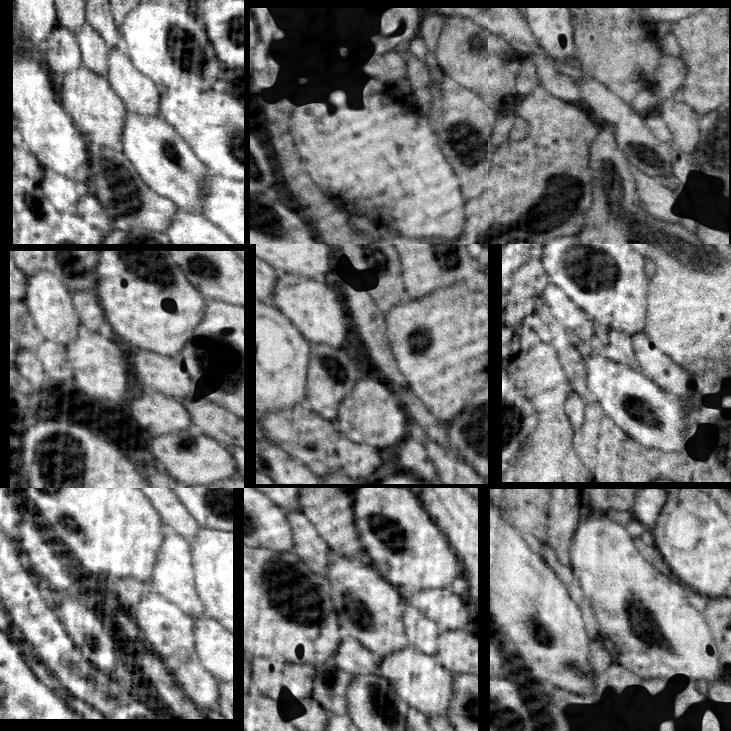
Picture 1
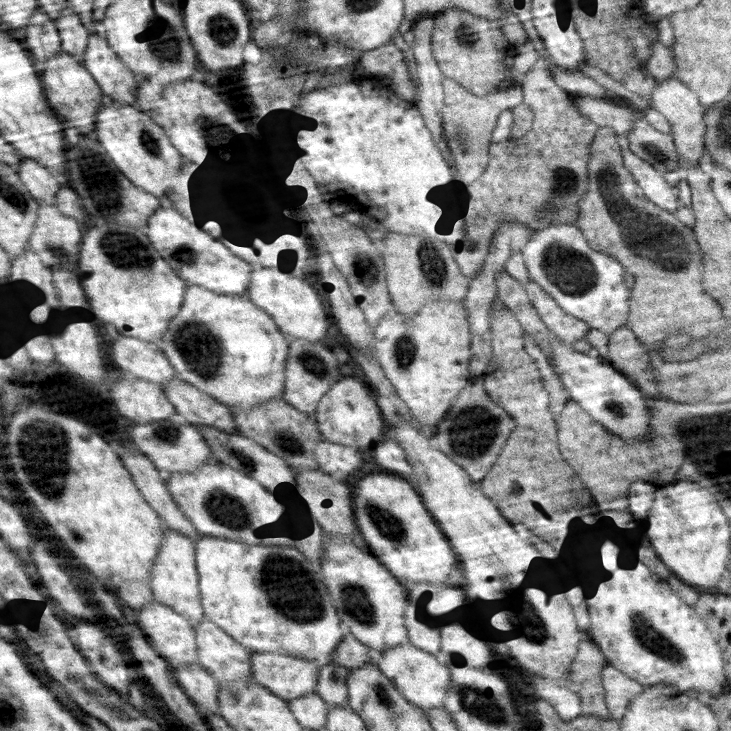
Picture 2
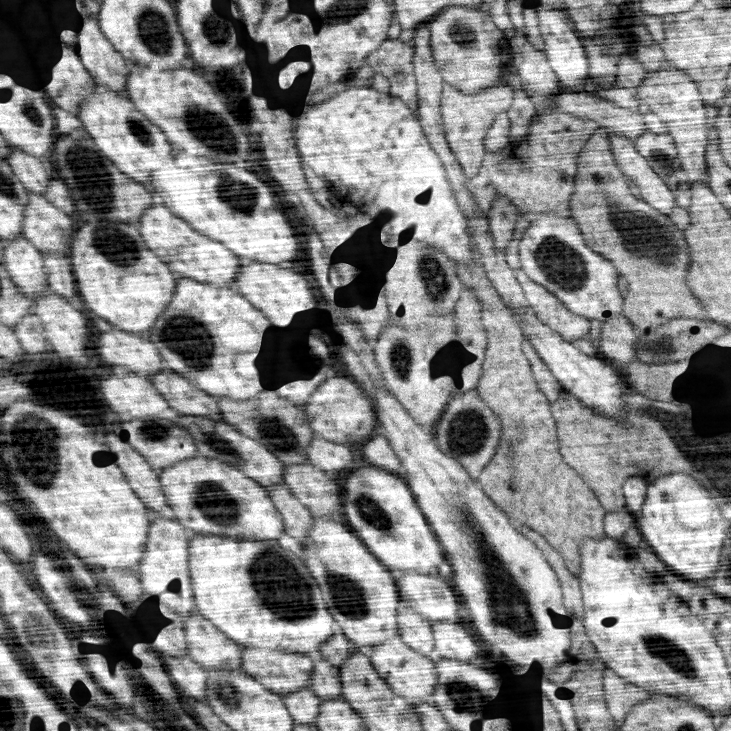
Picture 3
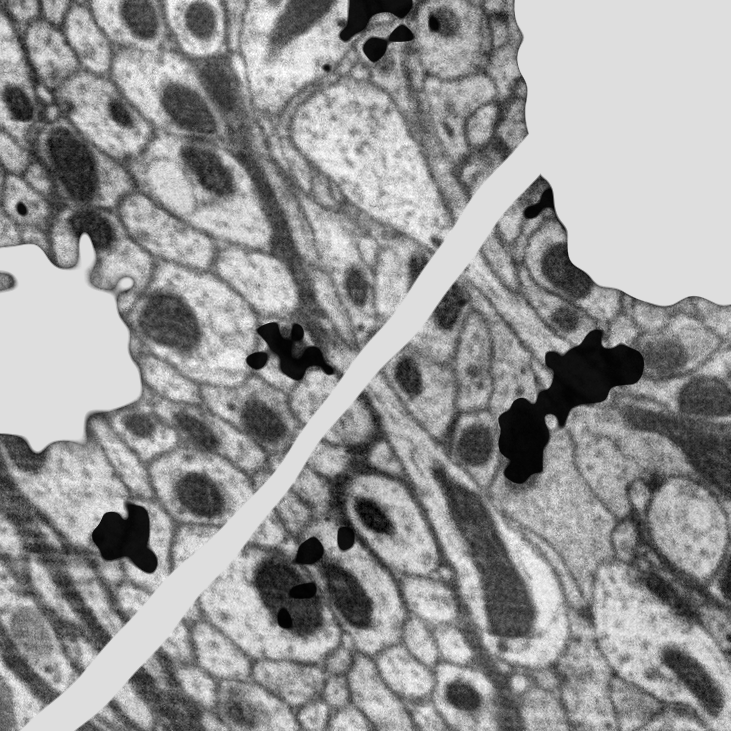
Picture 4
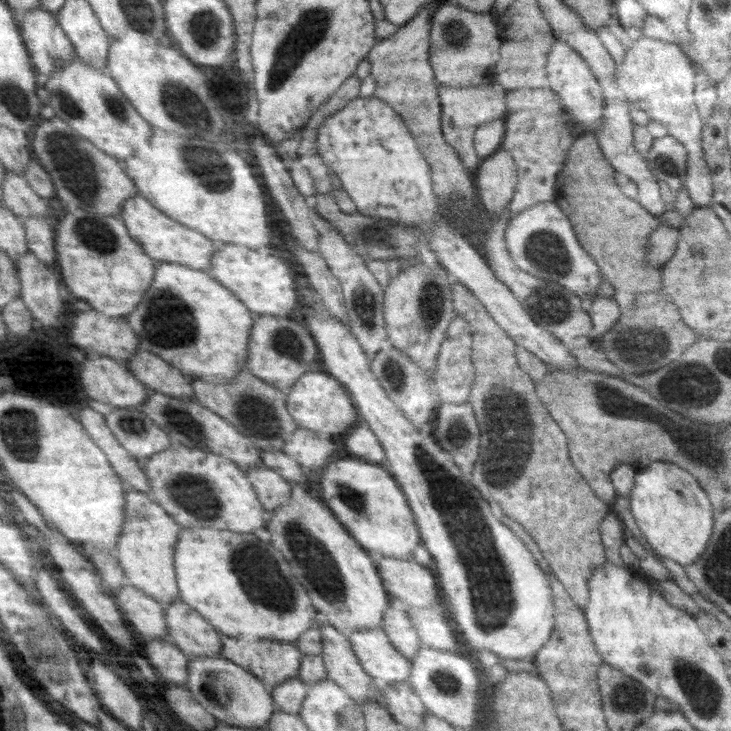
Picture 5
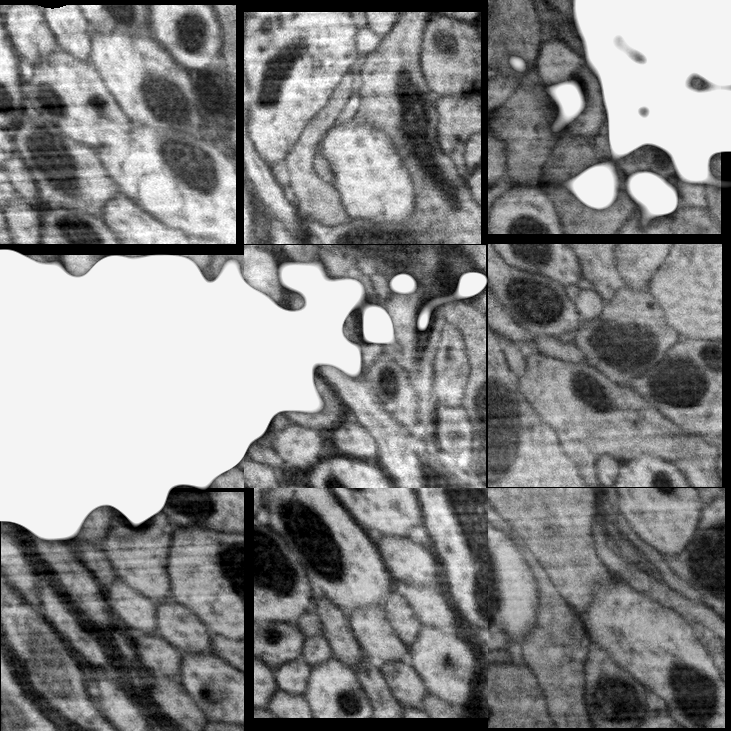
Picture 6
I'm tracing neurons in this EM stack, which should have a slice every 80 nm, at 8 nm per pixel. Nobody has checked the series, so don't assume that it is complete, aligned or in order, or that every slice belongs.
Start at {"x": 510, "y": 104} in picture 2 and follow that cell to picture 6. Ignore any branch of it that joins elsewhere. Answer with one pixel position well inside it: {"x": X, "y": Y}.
{"x": 459, "y": 118}

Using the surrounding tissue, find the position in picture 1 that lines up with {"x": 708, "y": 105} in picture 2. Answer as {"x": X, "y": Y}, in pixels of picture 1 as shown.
{"x": 705, "y": 113}

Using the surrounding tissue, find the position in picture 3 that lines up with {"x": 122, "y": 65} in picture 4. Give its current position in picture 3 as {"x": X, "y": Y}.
{"x": 129, "y": 71}

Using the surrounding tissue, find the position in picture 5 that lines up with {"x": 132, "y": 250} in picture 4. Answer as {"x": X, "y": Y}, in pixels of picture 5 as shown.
{"x": 144, "y": 261}

